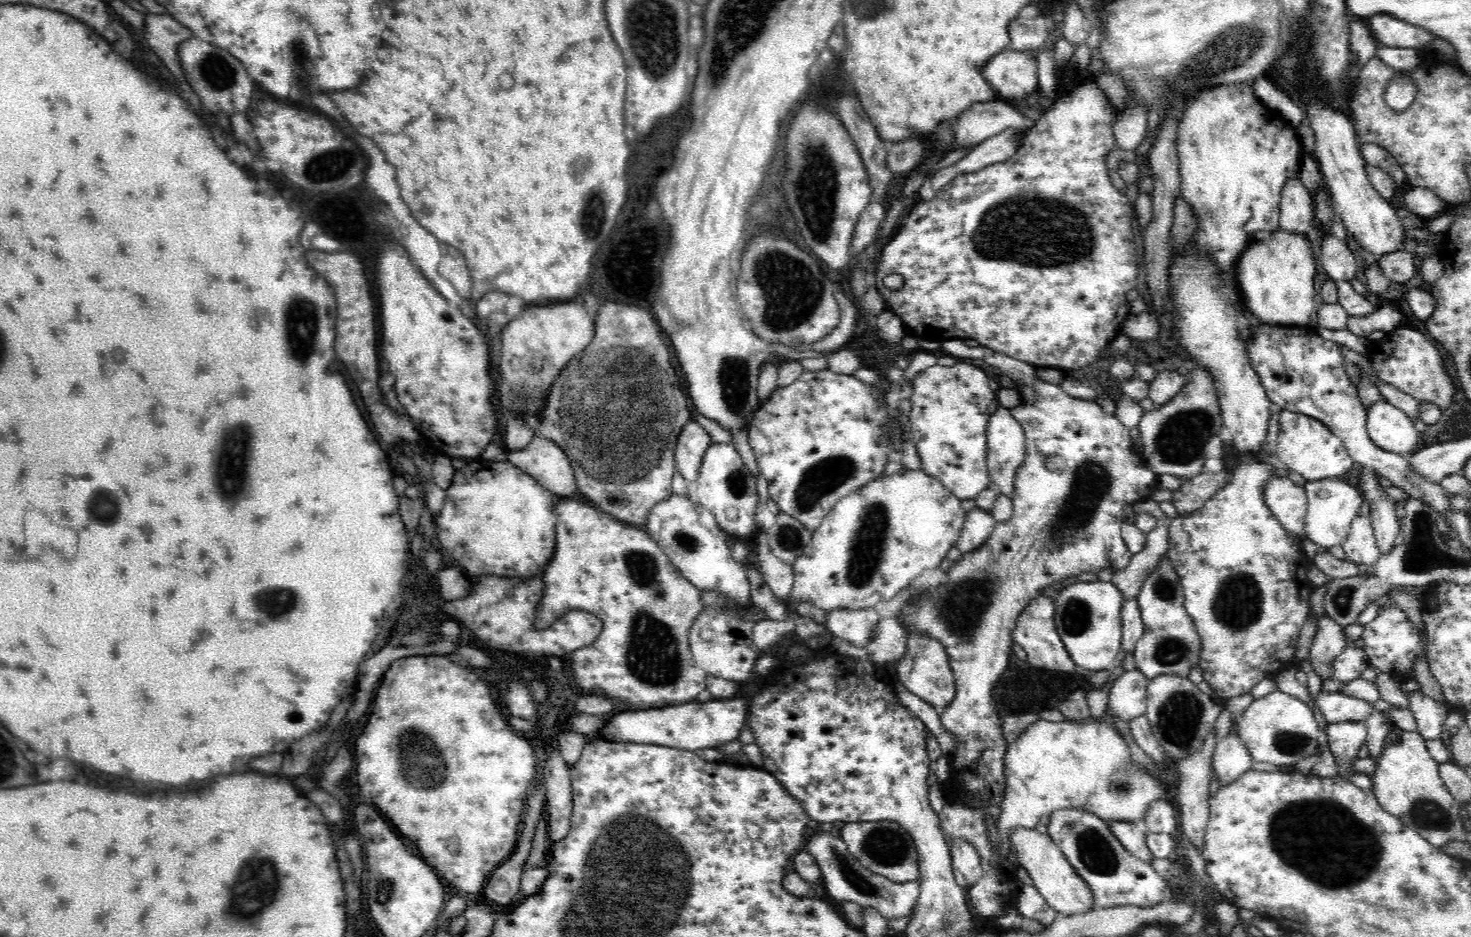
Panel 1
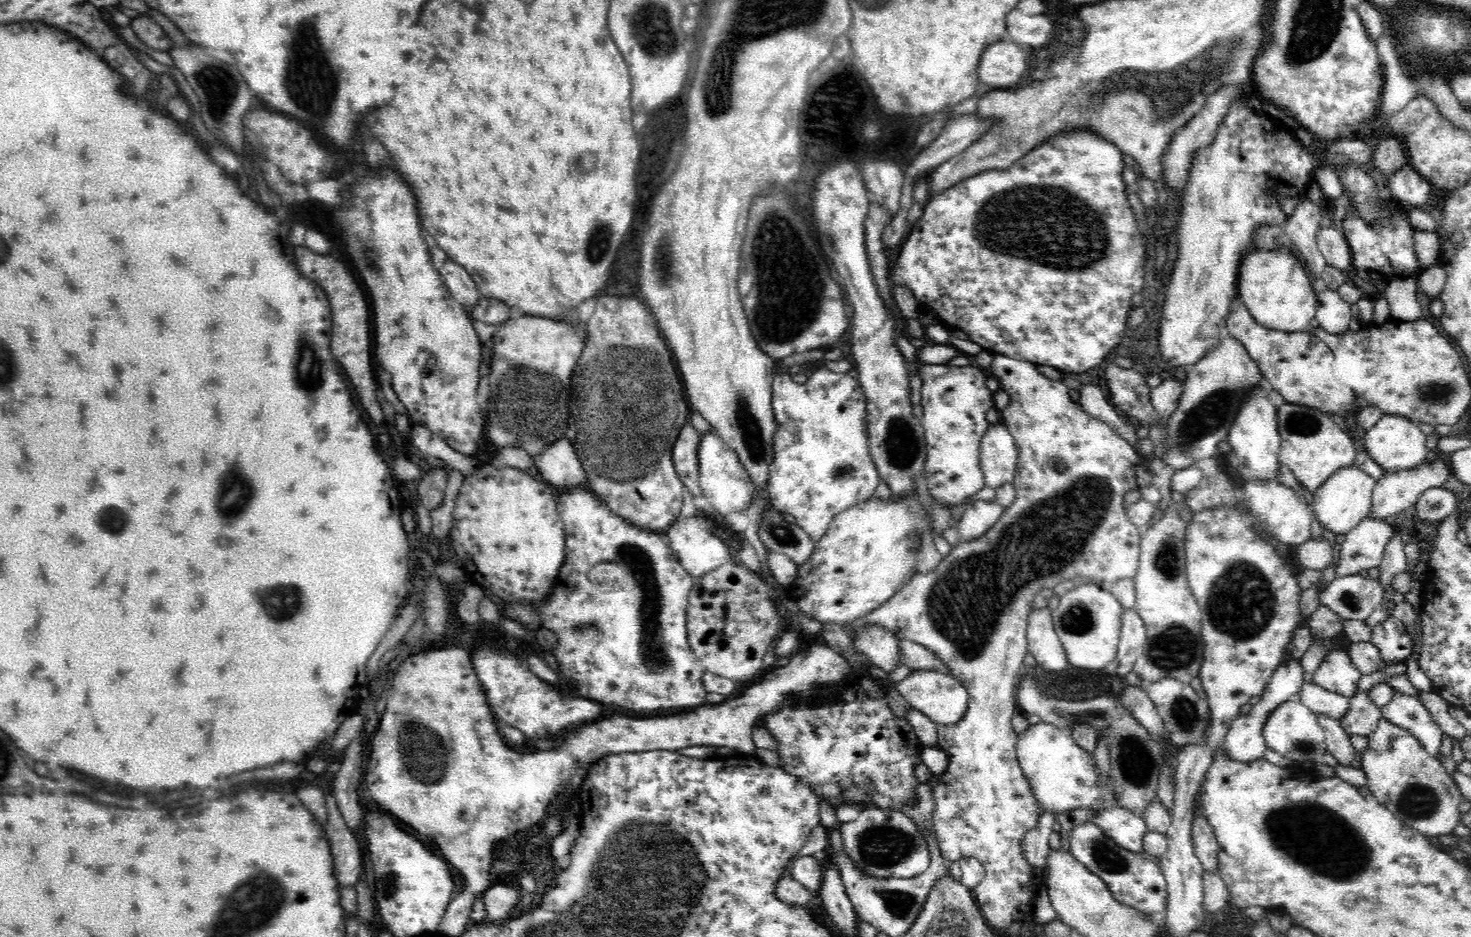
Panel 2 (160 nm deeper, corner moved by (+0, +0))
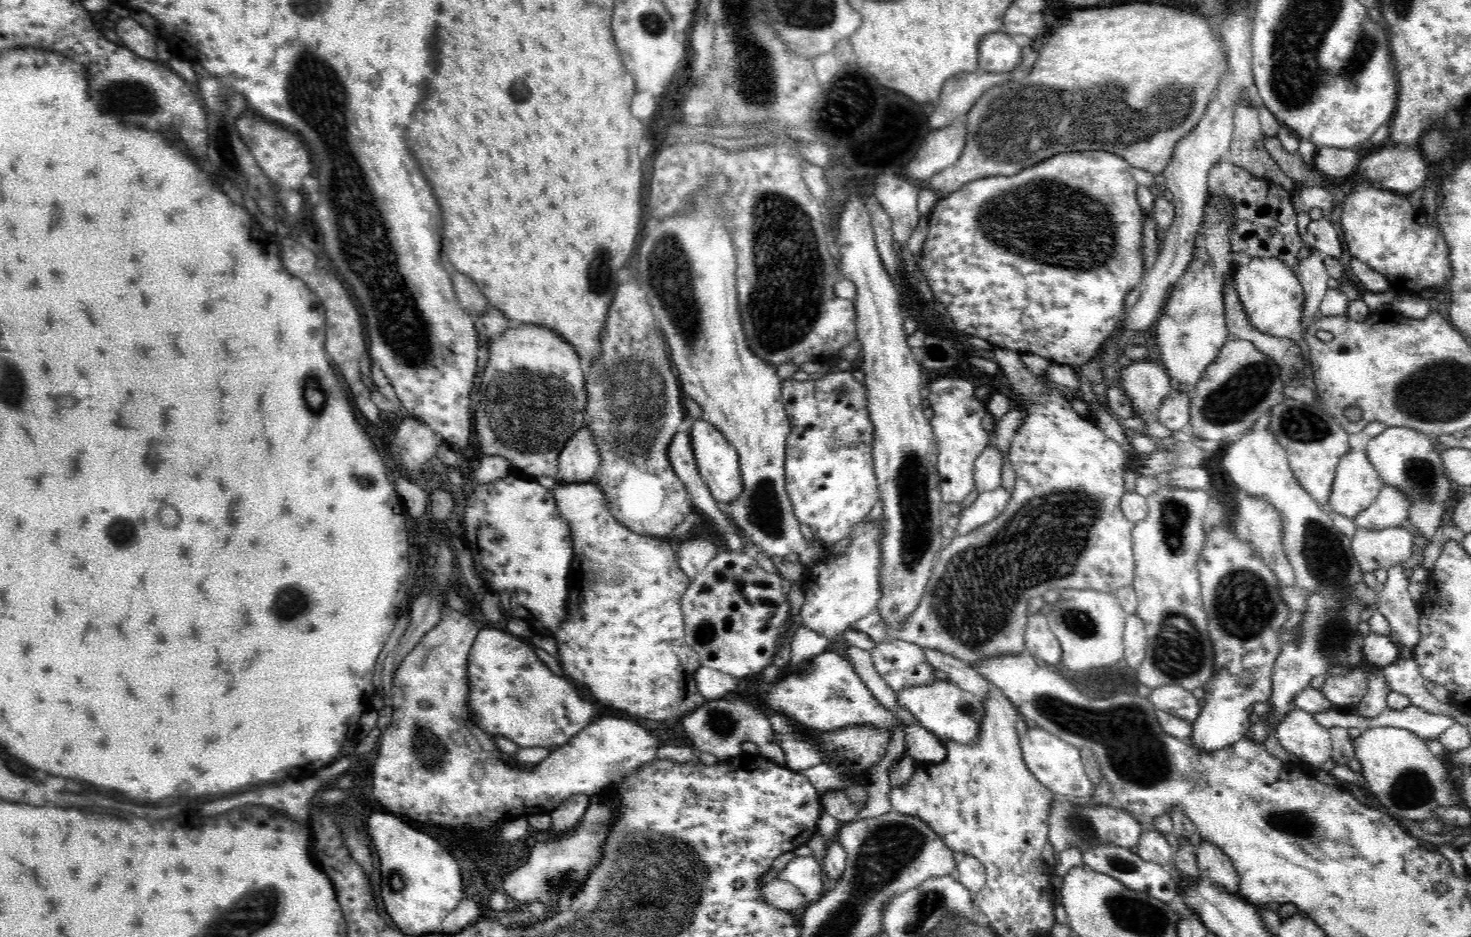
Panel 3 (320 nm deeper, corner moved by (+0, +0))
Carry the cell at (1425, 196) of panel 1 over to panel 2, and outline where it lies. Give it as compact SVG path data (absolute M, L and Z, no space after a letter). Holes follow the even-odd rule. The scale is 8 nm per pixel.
M1406 164L1404 168L1400 168L1398 170L1398 174L1394 174L1394 176L1390 176L1388 178L1389 188L1391 189L1392 196L1396 197L1396 202L1398 204L1407 203L1411 204L1415 207L1422 207L1429 200L1430 190L1432 190L1432 186L1427 183L1427 181L1415 170L1410 169L1410 164Z

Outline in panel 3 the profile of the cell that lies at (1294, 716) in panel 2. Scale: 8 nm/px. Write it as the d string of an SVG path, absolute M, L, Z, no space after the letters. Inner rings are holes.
M1294 707L1277 724L1276 735L1281 748L1295 755L1303 767L1318 769L1332 759L1328 729L1315 719L1315 715Z

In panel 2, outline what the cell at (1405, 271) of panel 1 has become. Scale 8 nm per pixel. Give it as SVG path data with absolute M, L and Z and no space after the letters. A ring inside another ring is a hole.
M1400 275L1392 278L1385 294L1392 318L1402 321L1424 318L1423 306L1417 300L1418 293L1417 276Z

